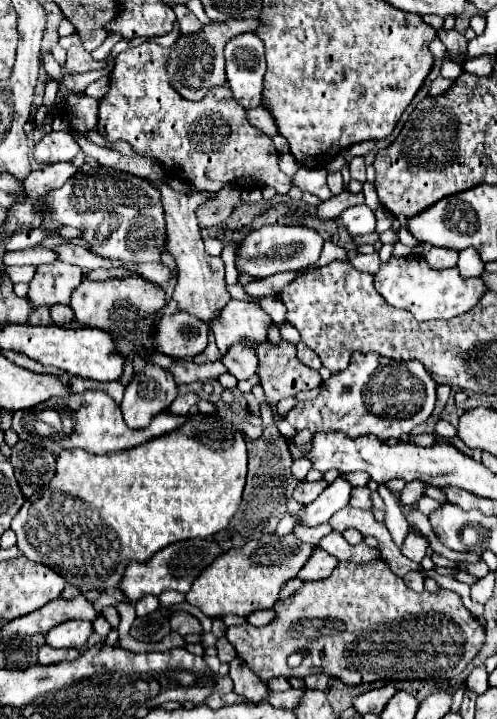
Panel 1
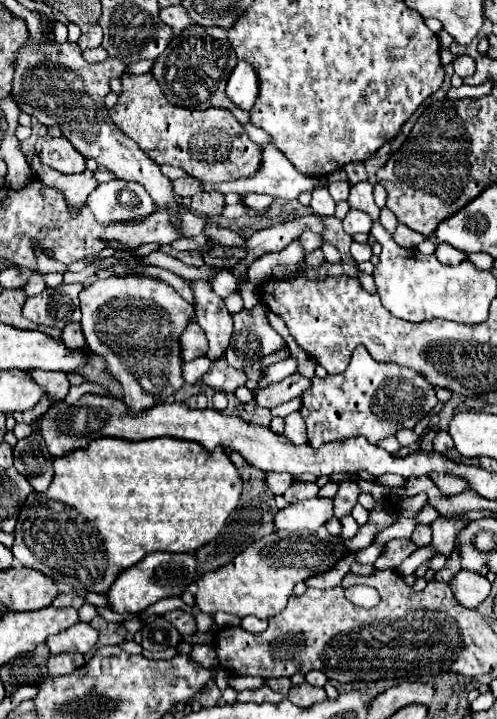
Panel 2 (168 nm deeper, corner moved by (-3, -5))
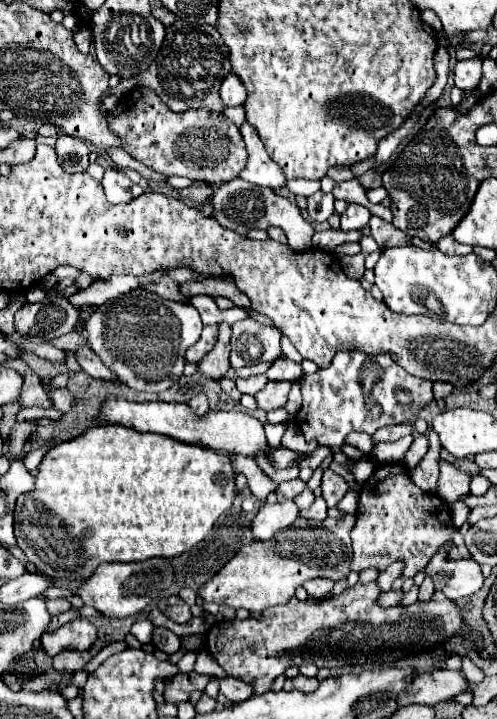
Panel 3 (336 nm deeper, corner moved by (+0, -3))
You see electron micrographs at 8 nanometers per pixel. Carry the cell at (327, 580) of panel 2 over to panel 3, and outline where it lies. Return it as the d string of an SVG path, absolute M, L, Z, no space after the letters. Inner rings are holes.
M311 579L303 587L307 589L307 595L311 595L311 597L325 597L331 593L333 585L335 585L335 581L331 581L331 579Z

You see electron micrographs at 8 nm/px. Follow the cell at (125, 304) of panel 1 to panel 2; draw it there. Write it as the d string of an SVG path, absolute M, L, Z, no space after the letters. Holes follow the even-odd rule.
M110 277L104 281L94 281L80 293L82 309L82 331L88 349L102 357L110 375L124 389L124 403L140 413L156 403L166 401L174 391L184 385L182 379L182 357L180 357L180 333L192 321L194 305L186 303L170 285L146 277Z

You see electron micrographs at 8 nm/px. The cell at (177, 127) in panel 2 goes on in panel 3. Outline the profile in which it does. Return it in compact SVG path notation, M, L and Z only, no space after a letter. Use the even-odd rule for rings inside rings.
M137 87L133 93L117 103L113 111L107 113L109 127L125 139L125 151L135 157L137 161L145 163L147 167L165 173L165 175L179 175L179 177L189 177L195 181L203 181L209 185L223 185L239 175L239 171L247 163L247 151L245 151L245 141L239 131L239 127L229 121L223 113L213 113L205 109L193 109L185 113L175 113L161 99L157 97L155 91L149 91L147 87Z

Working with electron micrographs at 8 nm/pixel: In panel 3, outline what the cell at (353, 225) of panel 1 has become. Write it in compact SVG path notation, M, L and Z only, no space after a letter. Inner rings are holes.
M351 203L341 213L341 231L361 231L371 219L371 213L363 205Z

